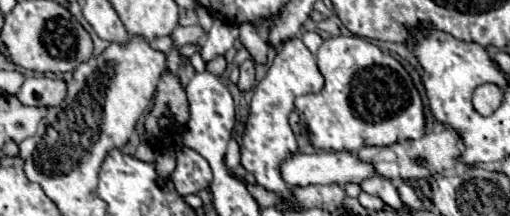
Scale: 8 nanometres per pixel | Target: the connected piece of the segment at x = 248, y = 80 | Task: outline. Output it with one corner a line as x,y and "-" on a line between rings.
244,60
244,62
240,64
240,80
238,80
238,88
240,88
240,92
248,92
254,84
256,84
254,62
252,62
252,60

